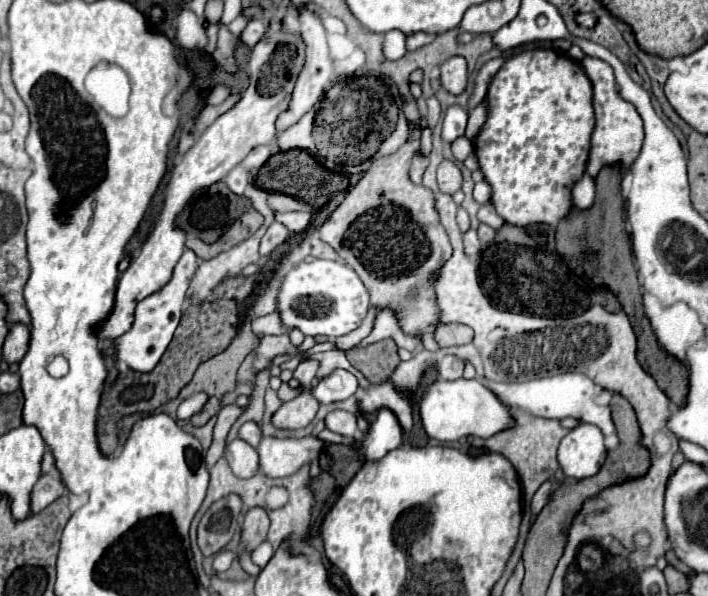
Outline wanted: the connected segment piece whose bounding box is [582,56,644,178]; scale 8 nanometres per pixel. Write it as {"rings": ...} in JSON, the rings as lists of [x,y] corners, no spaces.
{"rings":[[[586,56],[582,60],[582,68],[588,74],[588,78],[592,82],[592,88],[594,88],[594,112],[596,112],[596,126],[594,126],[594,132],[592,132],[592,148],[590,148],[590,158],[588,158],[586,172],[592,178],[596,178],[598,172],[604,166],[620,166],[620,172],[626,172],[636,162],[636,158],[642,150],[642,144],[644,144],[642,118],[630,102],[620,98],[620,94],[616,90],[616,84],[614,84],[612,68],[604,60]]]}

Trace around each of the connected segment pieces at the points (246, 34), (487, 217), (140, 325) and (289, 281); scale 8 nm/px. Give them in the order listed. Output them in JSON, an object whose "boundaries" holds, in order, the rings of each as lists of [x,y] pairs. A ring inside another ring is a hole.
{"boundaries":[[[[252,18],[252,20],[248,20],[248,26],[242,30],[240,40],[242,40],[248,48],[252,48],[252,46],[262,38],[264,32],[266,32],[266,24],[264,24],[262,20],[258,20],[258,18]]],[[[484,204],[484,206],[480,208],[480,212],[478,212],[478,220],[484,222],[484,224],[488,224],[488,226],[492,226],[494,230],[500,230],[500,228],[506,224],[504,218],[494,210],[492,204]]],[[[186,250],[182,254],[182,258],[178,260],[170,282],[162,290],[158,290],[152,296],[144,298],[136,306],[134,326],[124,336],[120,336],[120,338],[114,340],[116,358],[118,358],[118,362],[122,366],[126,364],[128,368],[132,368],[136,372],[150,372],[158,364],[160,356],[164,354],[166,346],[170,344],[172,334],[174,334],[174,330],[176,330],[176,326],[180,322],[182,308],[184,308],[184,298],[186,298],[186,290],[188,290],[188,284],[190,284],[192,276],[194,276],[196,268],[198,268],[198,258],[194,256],[192,250]]],[[[312,260],[300,262],[288,272],[278,296],[278,312],[288,328],[300,328],[304,334],[344,336],[358,328],[370,308],[370,296],[356,272],[342,262]]]]}

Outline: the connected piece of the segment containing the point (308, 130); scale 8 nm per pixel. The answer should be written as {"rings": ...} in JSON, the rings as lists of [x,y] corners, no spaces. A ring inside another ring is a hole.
{"rings":[[[314,110],[306,112],[296,124],[286,128],[282,134],[278,134],[278,146],[280,150],[292,150],[292,148],[302,148],[308,152],[314,152],[314,142],[312,142],[312,124],[314,124]]]}

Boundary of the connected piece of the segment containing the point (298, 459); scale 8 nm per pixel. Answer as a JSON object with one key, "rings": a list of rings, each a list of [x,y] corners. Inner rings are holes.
{"rings":[[[264,436],[258,454],[260,470],[270,478],[284,478],[296,474],[304,464],[318,460],[326,442],[308,436],[308,438],[268,438]]]}

